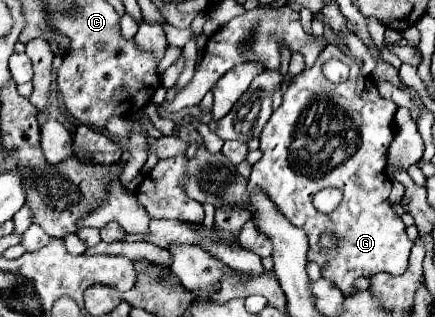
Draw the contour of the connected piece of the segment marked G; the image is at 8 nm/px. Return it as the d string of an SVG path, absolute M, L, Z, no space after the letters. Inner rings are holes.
M329 44L311 69L305 69L301 75L295 75L289 81L281 107L271 115L269 123L261 133L263 157L253 165L253 171L249 177L251 187L263 187L269 193L271 201L279 207L279 211L295 227L301 227L307 233L309 237L307 259L315 261L321 267L323 277L333 281L343 291L343 295L351 295L353 281L357 277L369 277L381 271L391 275L403 275L409 267L409 253L411 253L413 241L407 237L401 217L391 209L391 203L387 199L391 193L391 181L385 175L385 163L387 163L387 147L395 137L393 133L395 111L397 111L397 105L379 95L373 79L363 75L361 67L339 46ZM333 58L349 64L351 68L351 77L345 83L335 85L327 81L321 73L323 61ZM325 187L337 187L343 191L343 201L339 209L335 209L329 215L323 215L313 207L313 195ZM323 233L331 233L337 237L335 249L331 251L321 249L319 235Z

